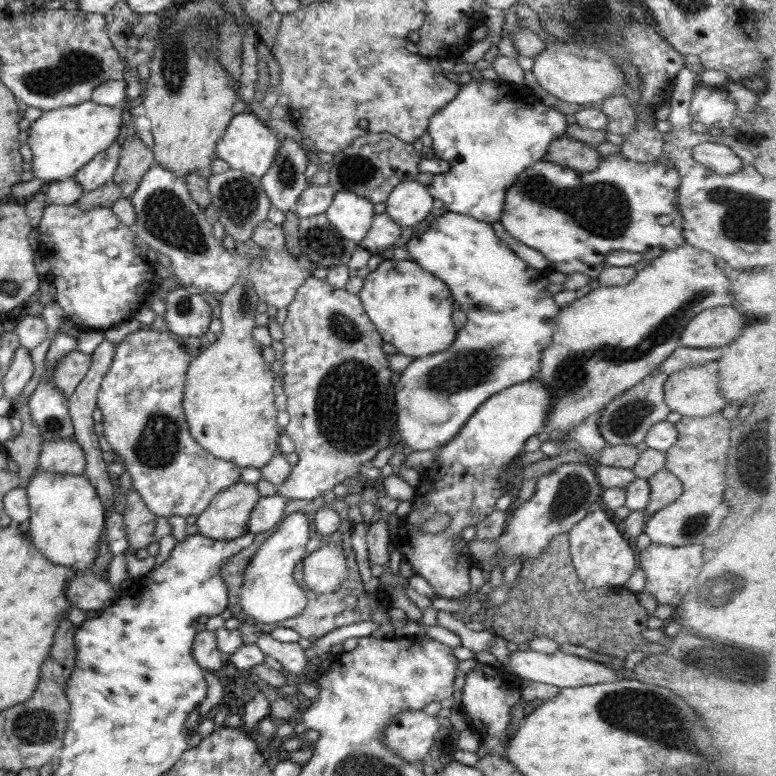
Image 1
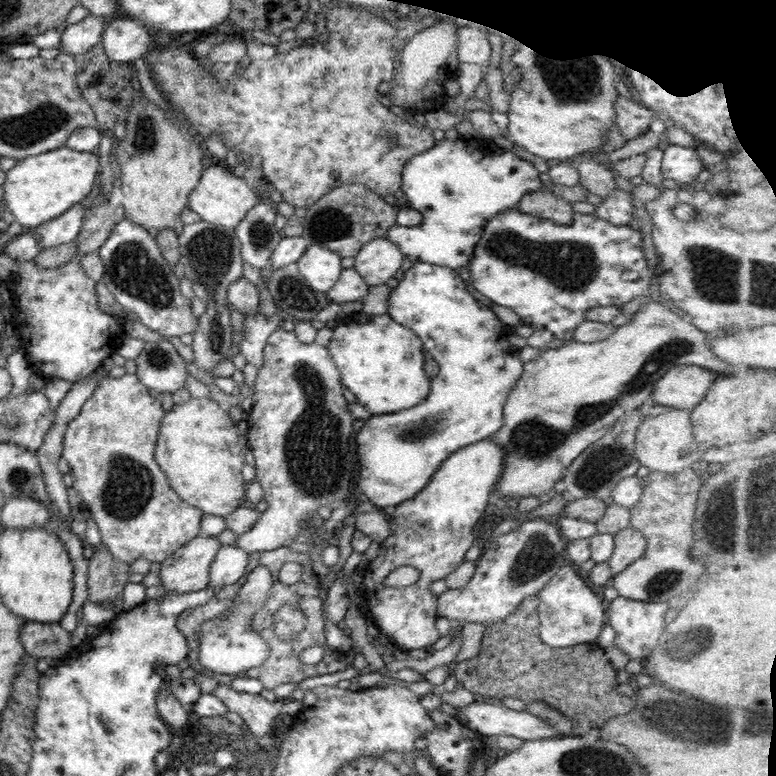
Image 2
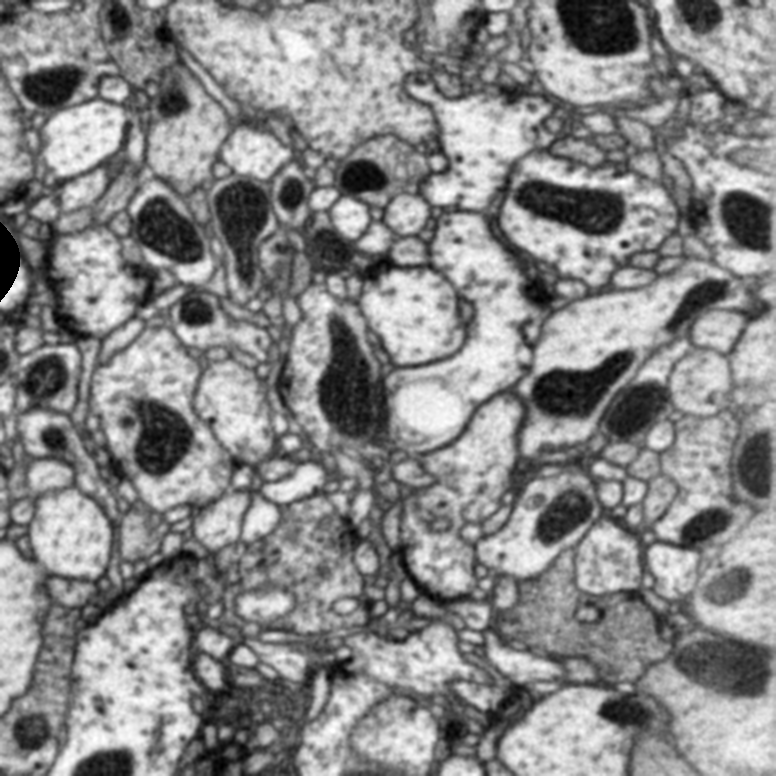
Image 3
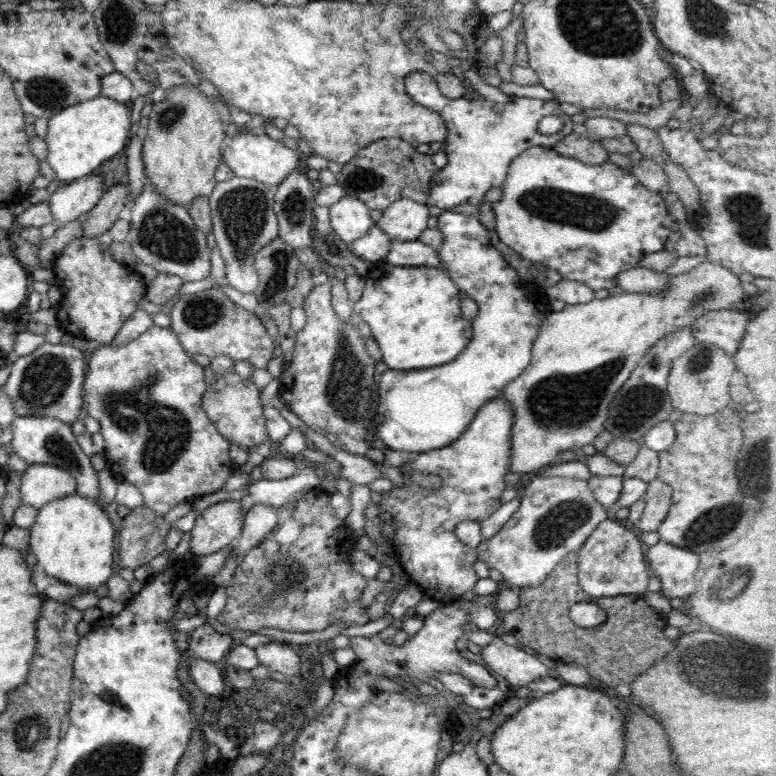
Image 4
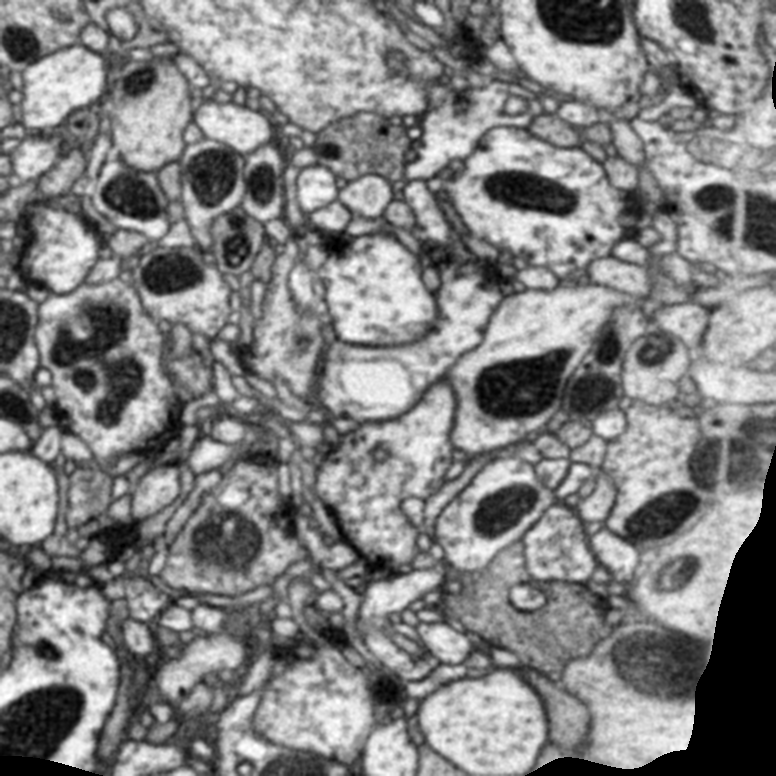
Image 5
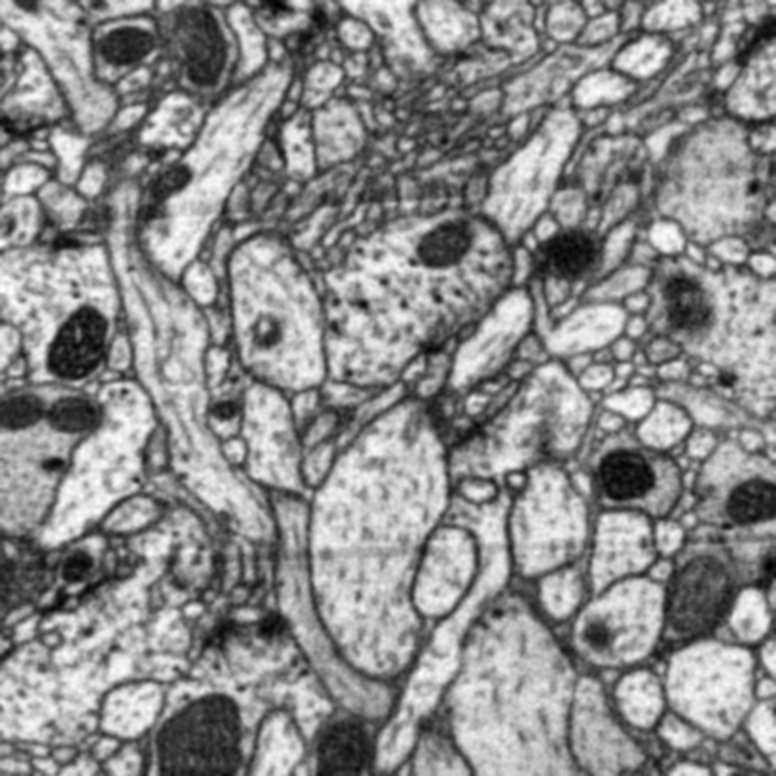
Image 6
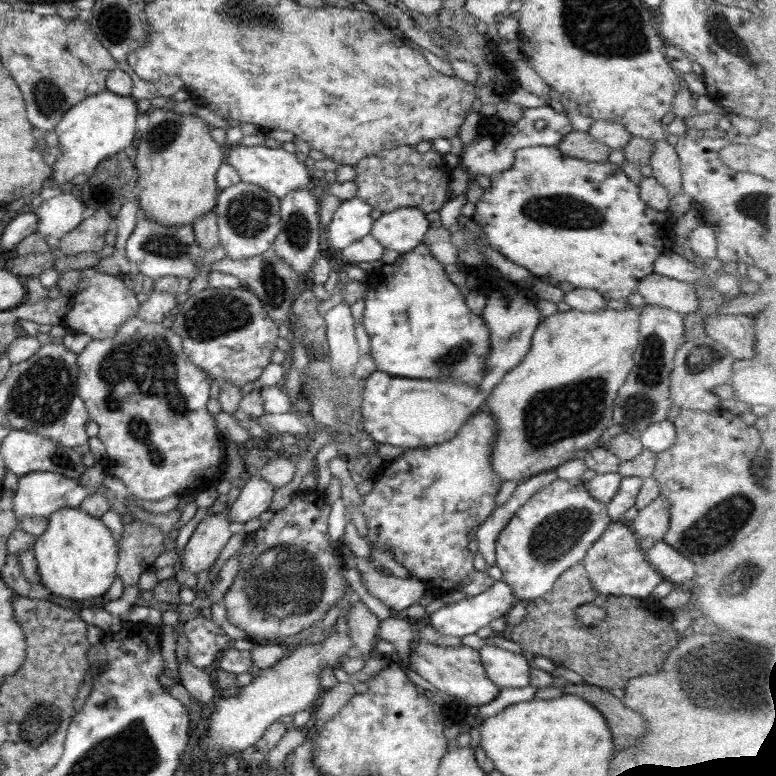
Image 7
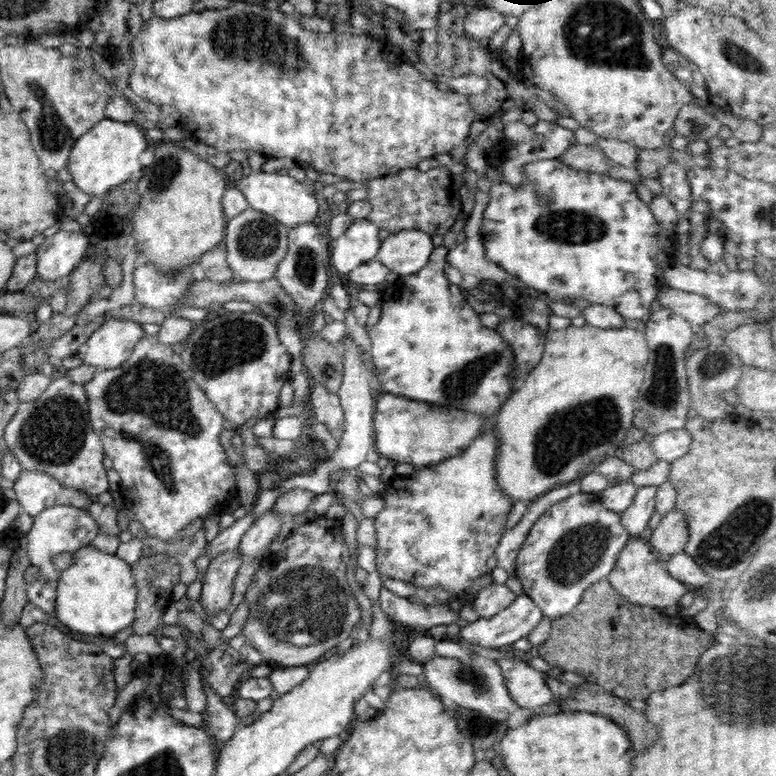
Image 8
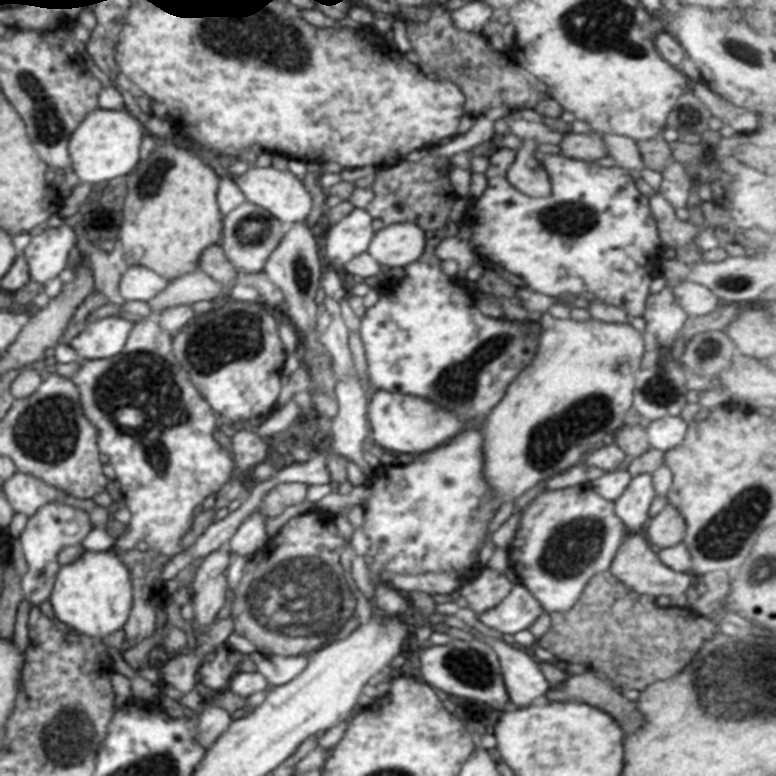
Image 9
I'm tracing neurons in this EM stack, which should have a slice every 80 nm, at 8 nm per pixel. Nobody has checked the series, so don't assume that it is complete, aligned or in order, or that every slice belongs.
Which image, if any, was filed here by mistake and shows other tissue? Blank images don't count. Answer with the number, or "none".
6

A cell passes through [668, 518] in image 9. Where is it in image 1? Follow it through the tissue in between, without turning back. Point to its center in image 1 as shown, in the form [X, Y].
[665, 488]

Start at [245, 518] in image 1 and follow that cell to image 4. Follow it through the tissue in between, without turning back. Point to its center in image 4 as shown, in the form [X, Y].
[215, 528]

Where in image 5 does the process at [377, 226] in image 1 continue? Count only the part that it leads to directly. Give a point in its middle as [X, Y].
[334, 218]

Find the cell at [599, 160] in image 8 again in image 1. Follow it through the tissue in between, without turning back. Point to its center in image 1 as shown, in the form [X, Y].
[575, 157]

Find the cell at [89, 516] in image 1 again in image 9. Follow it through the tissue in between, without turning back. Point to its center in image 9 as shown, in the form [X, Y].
[93, 596]

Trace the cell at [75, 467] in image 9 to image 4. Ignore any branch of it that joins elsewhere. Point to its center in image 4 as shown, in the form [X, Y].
[48, 383]

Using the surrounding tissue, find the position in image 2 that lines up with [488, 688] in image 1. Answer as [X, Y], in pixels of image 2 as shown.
[451, 741]

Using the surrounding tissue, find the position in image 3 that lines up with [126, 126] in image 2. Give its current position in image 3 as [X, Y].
[154, 78]

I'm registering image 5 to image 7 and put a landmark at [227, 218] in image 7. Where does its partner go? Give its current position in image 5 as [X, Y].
[193, 177]

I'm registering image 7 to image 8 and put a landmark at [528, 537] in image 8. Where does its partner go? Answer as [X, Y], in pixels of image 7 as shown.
[510, 522]

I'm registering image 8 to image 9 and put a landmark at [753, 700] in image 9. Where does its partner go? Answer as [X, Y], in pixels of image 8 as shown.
[756, 712]

